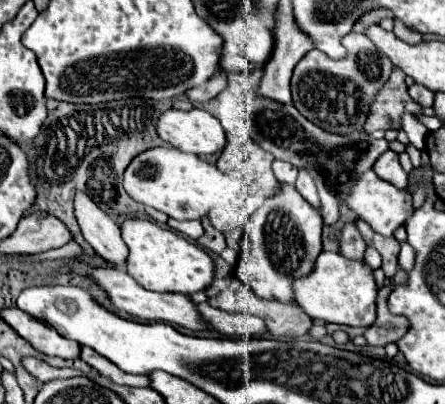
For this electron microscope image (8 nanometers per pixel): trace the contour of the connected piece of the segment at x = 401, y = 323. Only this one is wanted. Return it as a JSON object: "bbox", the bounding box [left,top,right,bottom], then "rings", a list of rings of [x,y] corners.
{"bbox":[363,285,407,347],"rings":[[[385,285],[383,289],[379,289],[379,295],[377,295],[377,319],[375,323],[363,333],[367,343],[369,345],[375,345],[375,347],[385,347],[389,343],[397,343],[397,339],[407,333],[407,319],[405,317],[397,317],[397,315],[391,315],[389,309],[387,309],[387,297],[391,293],[391,287]]]}

